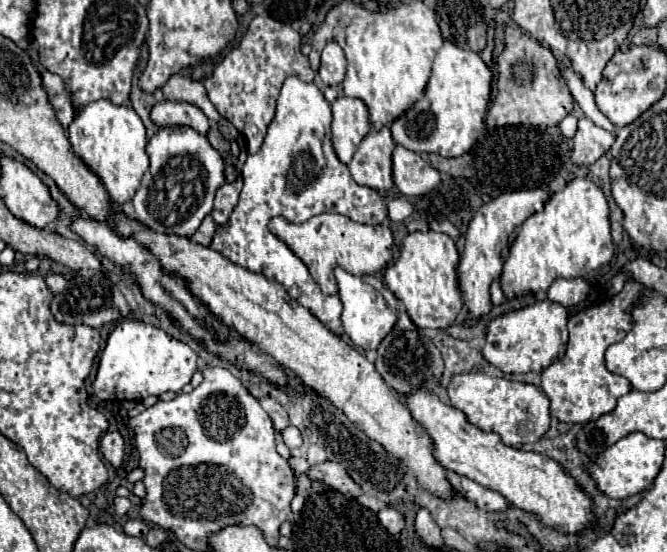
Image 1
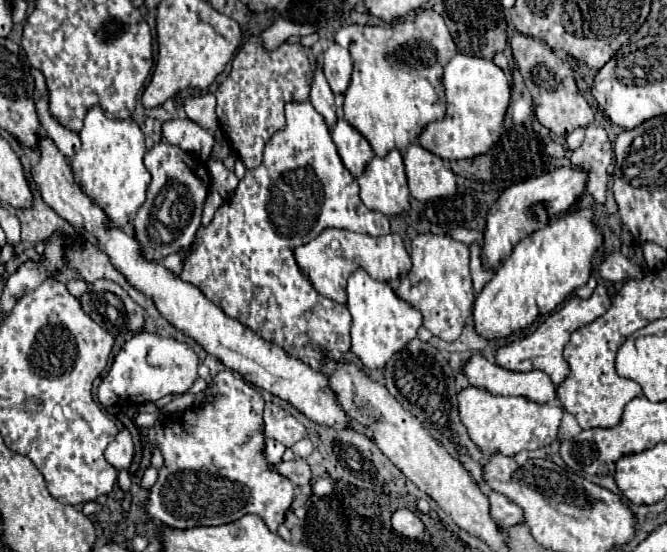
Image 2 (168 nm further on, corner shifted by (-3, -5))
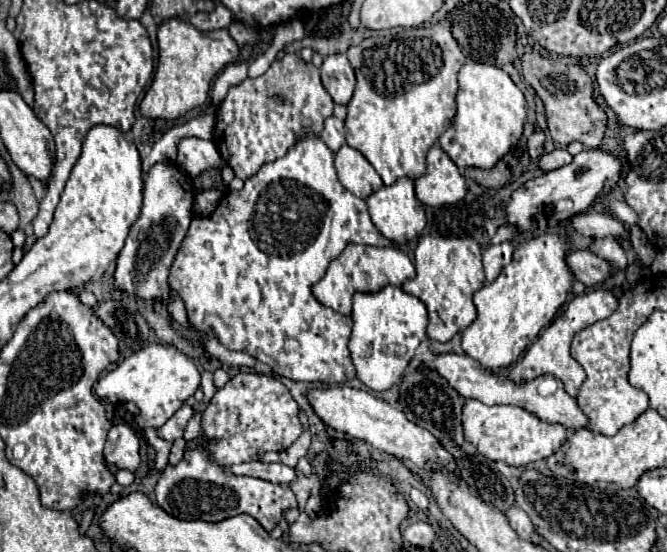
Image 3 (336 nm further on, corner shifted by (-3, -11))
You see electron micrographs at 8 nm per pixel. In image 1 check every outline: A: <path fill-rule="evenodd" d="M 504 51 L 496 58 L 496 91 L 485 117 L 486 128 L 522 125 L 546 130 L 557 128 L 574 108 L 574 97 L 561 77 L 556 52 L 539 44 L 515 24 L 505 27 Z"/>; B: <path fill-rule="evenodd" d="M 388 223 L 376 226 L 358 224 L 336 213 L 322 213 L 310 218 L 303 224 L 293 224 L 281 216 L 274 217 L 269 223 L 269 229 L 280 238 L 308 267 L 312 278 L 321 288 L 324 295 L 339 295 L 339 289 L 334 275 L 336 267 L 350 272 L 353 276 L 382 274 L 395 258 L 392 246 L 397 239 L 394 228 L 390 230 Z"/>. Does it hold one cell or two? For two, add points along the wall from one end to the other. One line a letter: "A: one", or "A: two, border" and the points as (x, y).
A: one
B: one

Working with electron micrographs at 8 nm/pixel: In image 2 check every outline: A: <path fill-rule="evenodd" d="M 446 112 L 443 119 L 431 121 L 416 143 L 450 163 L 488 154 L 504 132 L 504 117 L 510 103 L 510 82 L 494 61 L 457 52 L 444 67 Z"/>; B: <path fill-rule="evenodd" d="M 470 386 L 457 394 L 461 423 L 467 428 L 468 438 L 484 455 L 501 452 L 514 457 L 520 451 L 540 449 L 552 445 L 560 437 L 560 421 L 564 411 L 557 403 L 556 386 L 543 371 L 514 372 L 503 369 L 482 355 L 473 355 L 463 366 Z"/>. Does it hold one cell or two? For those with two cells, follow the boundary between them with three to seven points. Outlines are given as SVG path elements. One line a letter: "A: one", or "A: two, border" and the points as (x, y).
A: one
B: two, border (470, 386), (481, 386), (494, 394), (520, 395), (536, 402), (556, 401)

